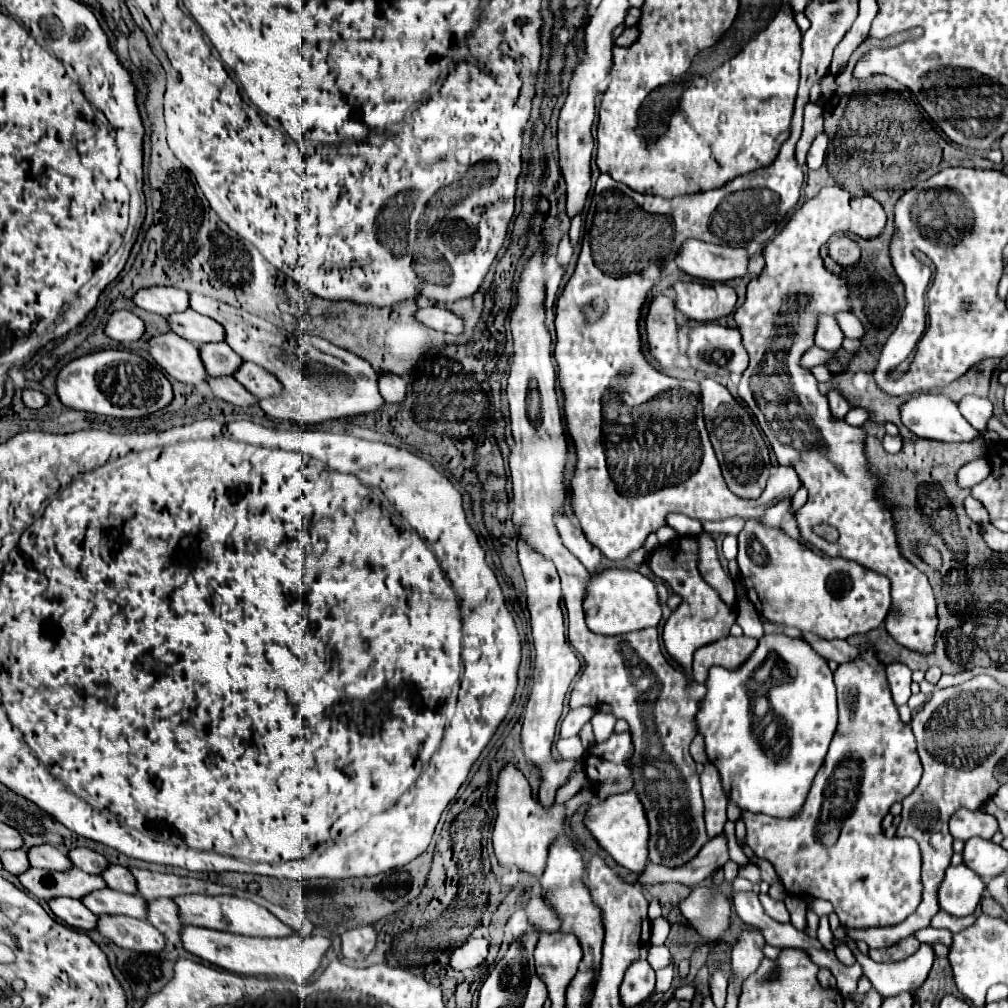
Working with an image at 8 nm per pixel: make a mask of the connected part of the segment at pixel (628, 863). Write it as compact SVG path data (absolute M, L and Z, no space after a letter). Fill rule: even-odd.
M627 791L623 795L611 795L605 801L599 801L589 807L585 815L585 825L591 829L601 847L623 867L631 871L643 871L647 865L647 843L649 843L649 821L645 815L645 807L639 801L637 793Z

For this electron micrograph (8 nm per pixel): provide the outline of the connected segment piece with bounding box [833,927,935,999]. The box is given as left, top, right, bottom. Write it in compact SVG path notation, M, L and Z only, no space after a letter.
M841 927L833 933L833 937L843 939L845 945L849 945L853 949L853 953L857 955L857 961L863 967L865 977L869 977L869 981L873 983L873 987L877 989L877 993L883 999L895 997L903 991L911 993L913 989L917 989L927 979L927 973L929 973L929 969L933 965L933 957L935 957L931 945L923 943L913 955L907 957L907 961L875 963L875 961L869 961L869 957L865 957L863 953L859 953L855 941L849 939Z

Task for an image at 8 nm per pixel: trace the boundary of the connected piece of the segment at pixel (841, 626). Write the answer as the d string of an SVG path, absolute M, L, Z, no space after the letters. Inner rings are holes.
M747 521L739 533L737 563L747 597L761 617L771 623L795 627L803 633L815 633L823 639L847 639L857 633L869 633L885 621L891 605L891 583L885 575L865 569L855 561L819 555L781 529L763 527L759 521ZM753 541L765 545L765 553L769 553L765 565L757 565L753 557L749 557Z

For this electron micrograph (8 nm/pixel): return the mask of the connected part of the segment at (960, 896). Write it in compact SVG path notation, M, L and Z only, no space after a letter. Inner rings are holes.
M965 865L949 867L945 873L945 881L941 883L939 889L941 909L955 917L973 915L985 891L987 891L987 883L969 867Z

